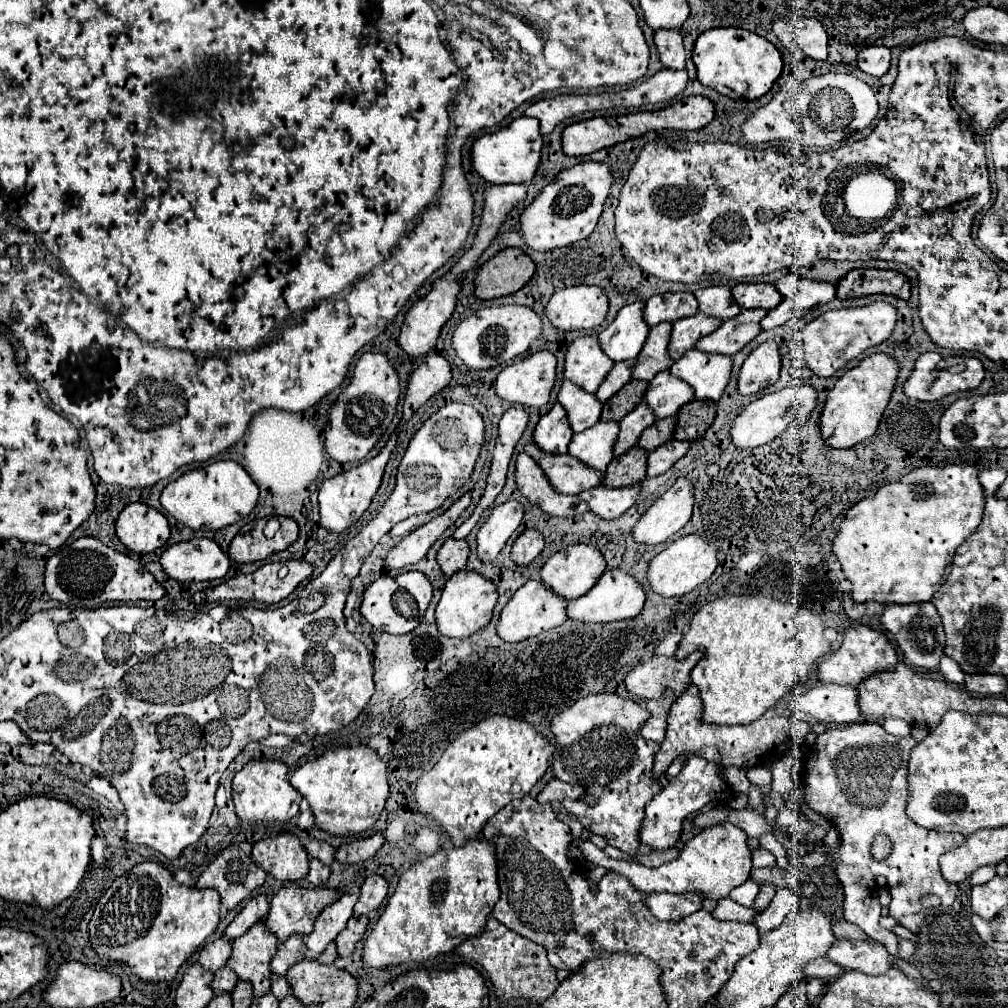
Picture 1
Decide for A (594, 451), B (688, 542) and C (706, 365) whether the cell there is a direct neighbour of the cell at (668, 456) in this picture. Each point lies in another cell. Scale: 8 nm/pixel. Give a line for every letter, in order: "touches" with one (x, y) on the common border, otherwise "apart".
A: apart
B: apart
C: apart

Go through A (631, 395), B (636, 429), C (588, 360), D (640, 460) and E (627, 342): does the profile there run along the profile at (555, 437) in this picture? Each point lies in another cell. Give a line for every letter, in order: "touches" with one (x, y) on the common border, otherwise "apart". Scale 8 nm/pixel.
A: apart
B: apart
C: apart
D: apart
E: apart

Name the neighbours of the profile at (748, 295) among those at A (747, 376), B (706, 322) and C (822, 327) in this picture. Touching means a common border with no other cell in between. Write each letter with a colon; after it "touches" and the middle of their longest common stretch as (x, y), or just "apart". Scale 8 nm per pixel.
A: apart
B: apart
C: apart

